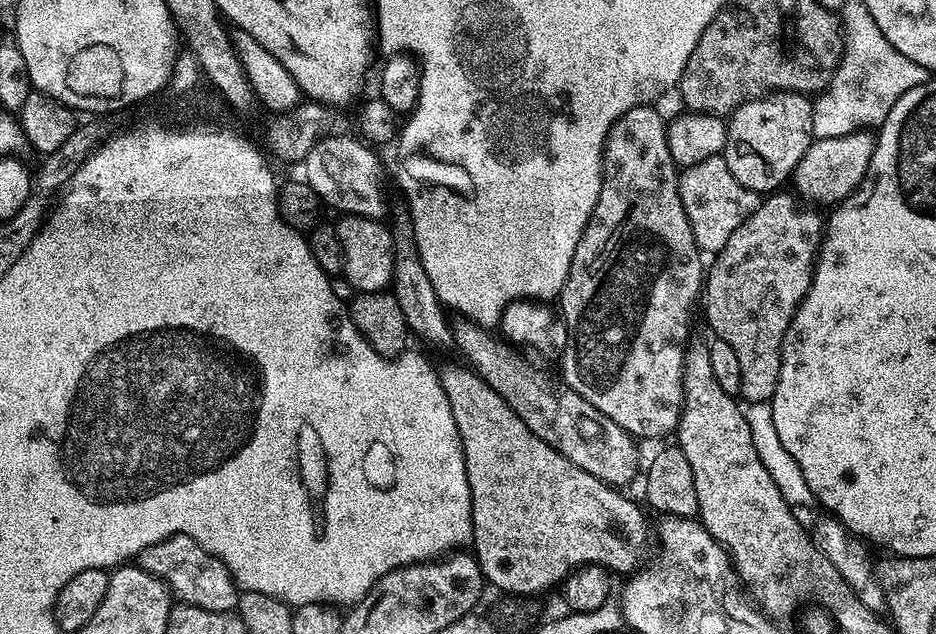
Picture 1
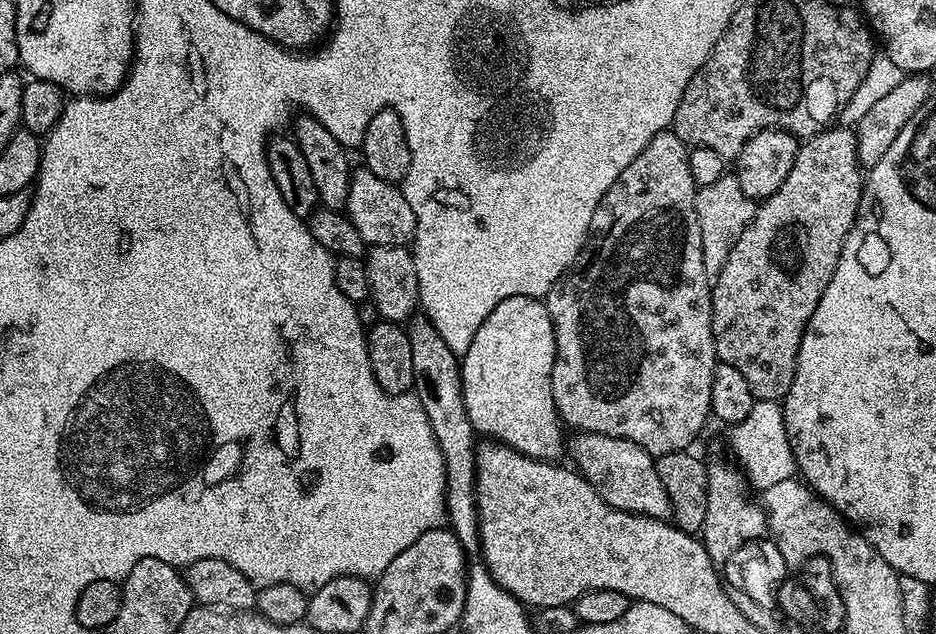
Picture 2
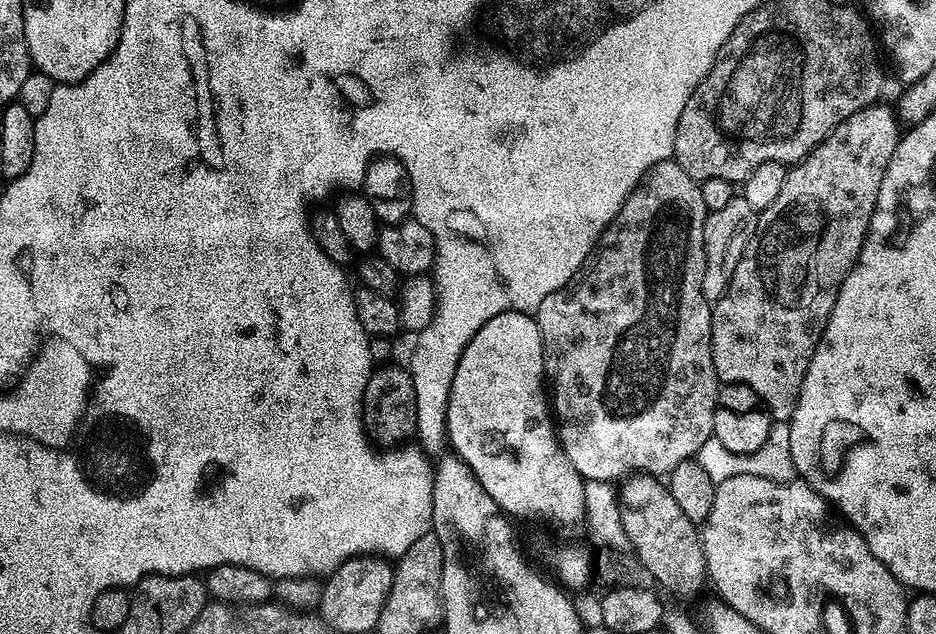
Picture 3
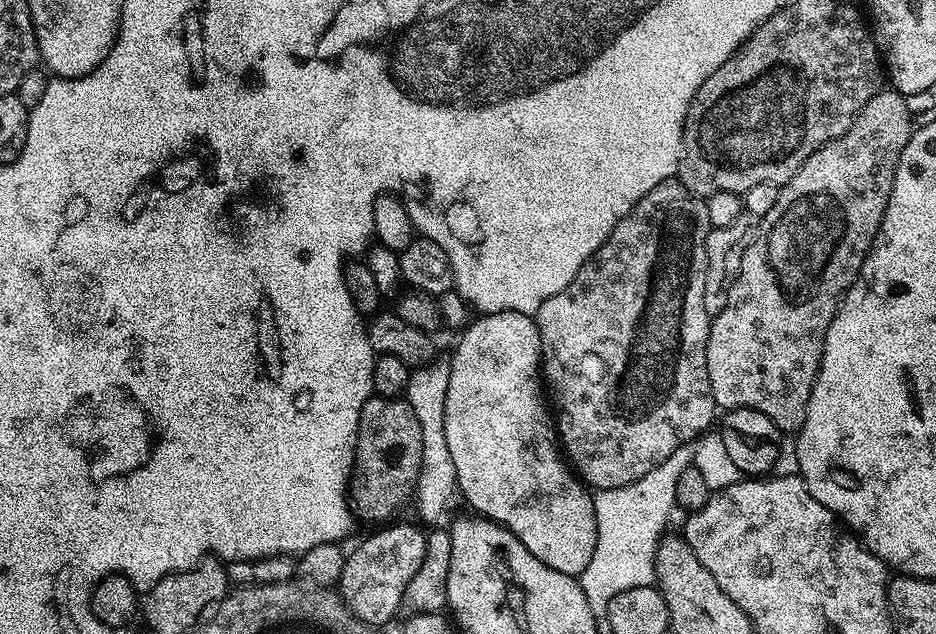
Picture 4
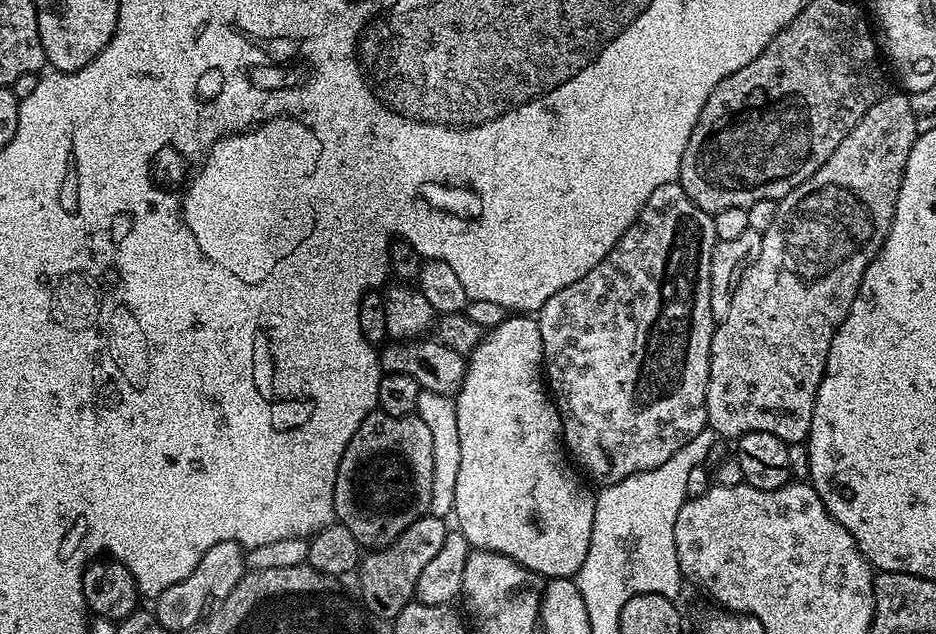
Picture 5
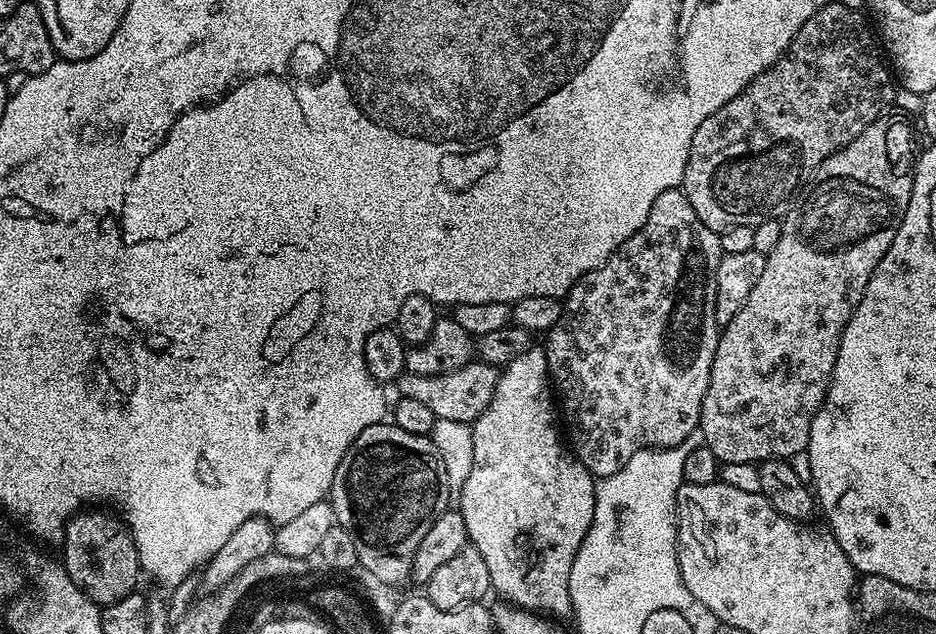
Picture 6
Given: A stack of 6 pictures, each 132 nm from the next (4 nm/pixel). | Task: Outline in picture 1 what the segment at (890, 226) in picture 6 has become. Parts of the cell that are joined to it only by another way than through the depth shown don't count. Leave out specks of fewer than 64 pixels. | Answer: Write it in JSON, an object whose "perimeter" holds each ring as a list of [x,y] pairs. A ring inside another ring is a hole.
{"perimeter":[[[777,190],[761,199],[758,210],[730,234],[726,246],[715,253],[713,262],[706,272],[702,293],[702,316],[712,327],[712,336],[726,342],[734,349],[738,366],[742,370],[740,396],[748,404],[767,404],[774,390],[778,390],[780,367],[782,366],[782,342],[798,306],[812,285],[812,275],[816,269],[816,258],[820,243],[824,239],[825,217],[819,216],[812,208],[803,204],[799,195]]]}

